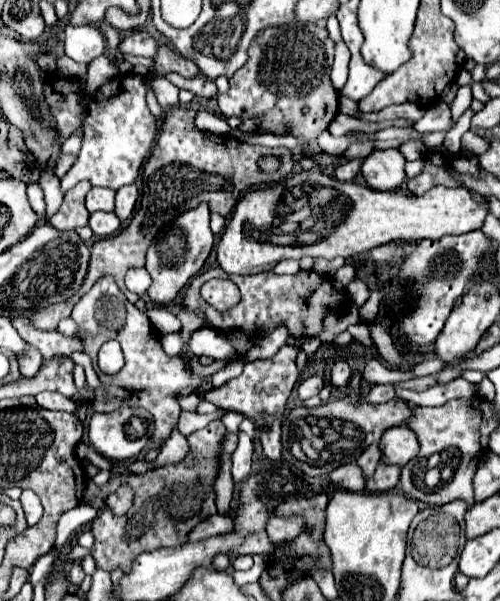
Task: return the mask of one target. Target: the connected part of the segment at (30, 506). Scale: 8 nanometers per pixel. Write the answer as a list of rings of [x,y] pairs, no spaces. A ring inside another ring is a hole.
[[[26,489],[22,491],[20,495],[20,503],[22,503],[22,509],[26,513],[26,521],[28,525],[36,525],[42,517],[42,505],[40,505],[40,499],[34,495],[34,491]]]

